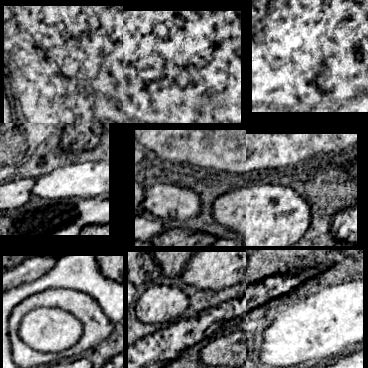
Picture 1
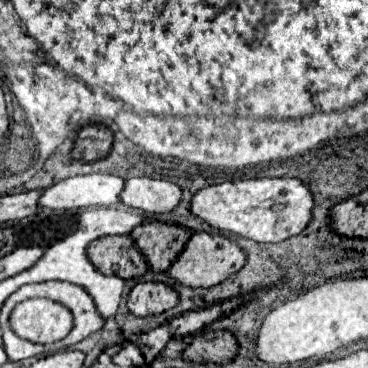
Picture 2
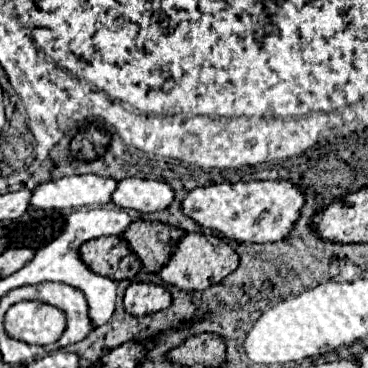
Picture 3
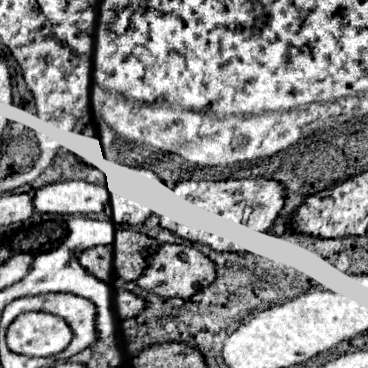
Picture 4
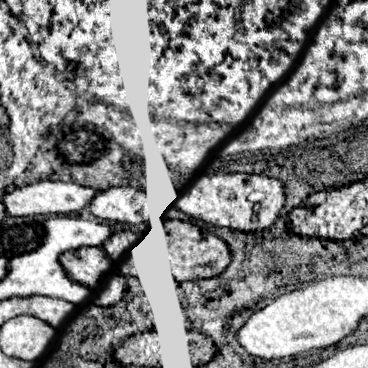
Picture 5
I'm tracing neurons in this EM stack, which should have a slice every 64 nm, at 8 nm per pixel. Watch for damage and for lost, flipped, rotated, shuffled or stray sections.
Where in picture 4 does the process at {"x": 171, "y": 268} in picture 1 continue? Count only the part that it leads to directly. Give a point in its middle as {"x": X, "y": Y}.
{"x": 127, "y": 250}

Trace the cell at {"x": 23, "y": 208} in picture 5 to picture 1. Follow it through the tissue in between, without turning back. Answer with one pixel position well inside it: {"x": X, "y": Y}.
{"x": 75, "y": 180}

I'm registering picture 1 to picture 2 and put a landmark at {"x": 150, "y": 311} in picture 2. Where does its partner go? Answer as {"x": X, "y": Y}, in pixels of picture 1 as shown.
{"x": 155, "y": 317}

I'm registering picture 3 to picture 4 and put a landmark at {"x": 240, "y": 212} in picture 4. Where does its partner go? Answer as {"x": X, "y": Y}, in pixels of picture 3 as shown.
{"x": 248, "y": 218}

